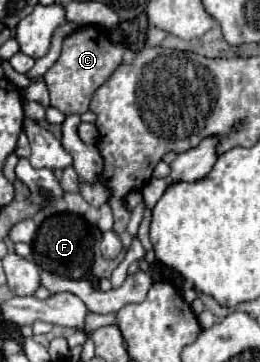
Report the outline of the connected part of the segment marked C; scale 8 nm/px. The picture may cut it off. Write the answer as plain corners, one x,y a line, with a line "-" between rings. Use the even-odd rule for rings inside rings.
81,25
79,29
75,29
71,35
63,39
61,57
43,75
51,95
51,105
65,115
71,115
71,113
81,115
89,111
91,97
95,95
99,85
103,85
111,77
111,73
123,63
125,51
127,51
127,43
109,41
105,31
97,25

